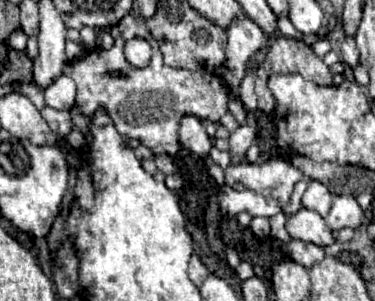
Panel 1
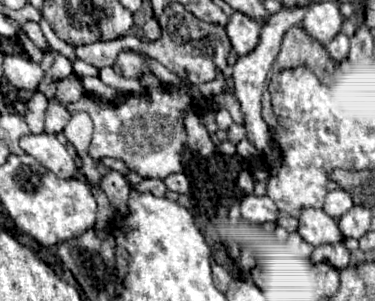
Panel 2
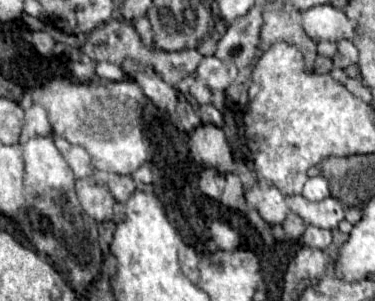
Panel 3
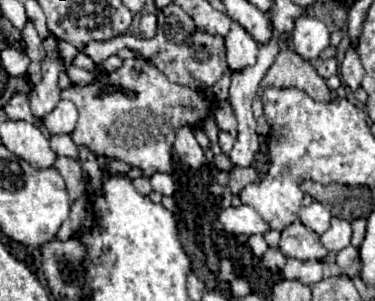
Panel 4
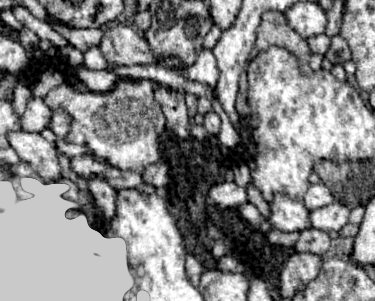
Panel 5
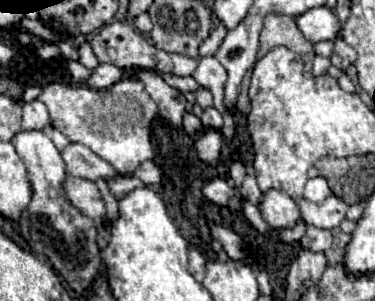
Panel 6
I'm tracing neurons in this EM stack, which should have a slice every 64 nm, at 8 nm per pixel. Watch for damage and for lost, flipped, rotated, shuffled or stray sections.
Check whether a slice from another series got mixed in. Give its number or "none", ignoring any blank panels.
none

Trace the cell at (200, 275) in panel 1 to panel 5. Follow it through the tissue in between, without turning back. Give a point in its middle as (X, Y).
(195, 270)

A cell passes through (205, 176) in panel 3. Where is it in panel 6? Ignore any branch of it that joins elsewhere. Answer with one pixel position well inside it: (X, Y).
(219, 191)

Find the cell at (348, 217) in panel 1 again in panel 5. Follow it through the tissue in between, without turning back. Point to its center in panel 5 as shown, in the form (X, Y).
(334, 218)

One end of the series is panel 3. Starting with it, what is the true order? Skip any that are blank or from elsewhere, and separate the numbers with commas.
3, 6, 5, 2, 4, 1

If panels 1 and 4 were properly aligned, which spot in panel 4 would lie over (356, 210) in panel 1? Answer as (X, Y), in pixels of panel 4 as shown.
(355, 232)

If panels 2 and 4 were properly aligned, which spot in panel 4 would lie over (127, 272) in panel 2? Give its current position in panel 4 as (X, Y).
(99, 272)

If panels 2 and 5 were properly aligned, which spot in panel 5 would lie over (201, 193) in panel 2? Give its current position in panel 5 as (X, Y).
(183, 183)

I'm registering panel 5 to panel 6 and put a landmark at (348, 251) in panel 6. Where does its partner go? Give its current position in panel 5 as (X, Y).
(346, 251)

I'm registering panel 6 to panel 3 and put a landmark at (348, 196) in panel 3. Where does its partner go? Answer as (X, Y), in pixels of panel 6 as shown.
(350, 195)

